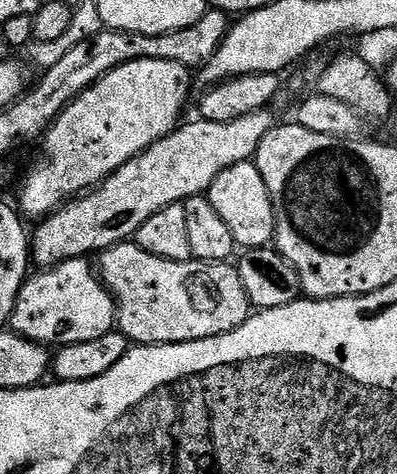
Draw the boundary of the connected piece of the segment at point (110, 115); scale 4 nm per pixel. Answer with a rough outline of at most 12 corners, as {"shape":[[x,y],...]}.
{"shape":[[127,62],[66,106],[17,192],[44,220],[171,135],[190,69]]}

